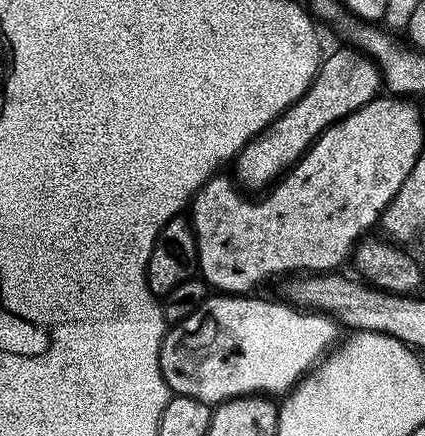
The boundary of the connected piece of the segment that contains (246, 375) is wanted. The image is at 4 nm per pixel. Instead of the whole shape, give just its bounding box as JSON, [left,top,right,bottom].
[161,294,339,406]

